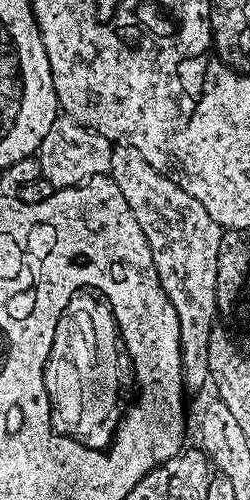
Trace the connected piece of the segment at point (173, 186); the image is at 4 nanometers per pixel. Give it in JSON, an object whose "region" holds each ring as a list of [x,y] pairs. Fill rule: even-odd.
{"region":[[[121,143],[114,145],[112,167],[108,176],[114,180],[116,187],[120,187],[128,207],[132,207],[132,215],[136,223],[140,223],[140,231],[144,231],[144,239],[148,239],[148,247],[152,251],[154,271],[158,275],[158,282],[164,287],[178,316],[180,347],[182,348],[182,376],[189,388],[191,385],[192,388],[198,389],[202,384],[207,384],[210,376],[208,339],[216,328],[214,317],[219,316],[216,299],[216,267],[224,230],[216,223],[216,219],[212,219],[212,215],[208,215],[208,211],[204,211],[204,203],[200,203],[200,199],[192,199],[192,195],[188,195],[188,191],[184,191],[177,181],[156,171],[156,167],[152,167],[152,163],[148,163],[148,159],[144,159],[144,155],[136,151],[136,147]]]}

